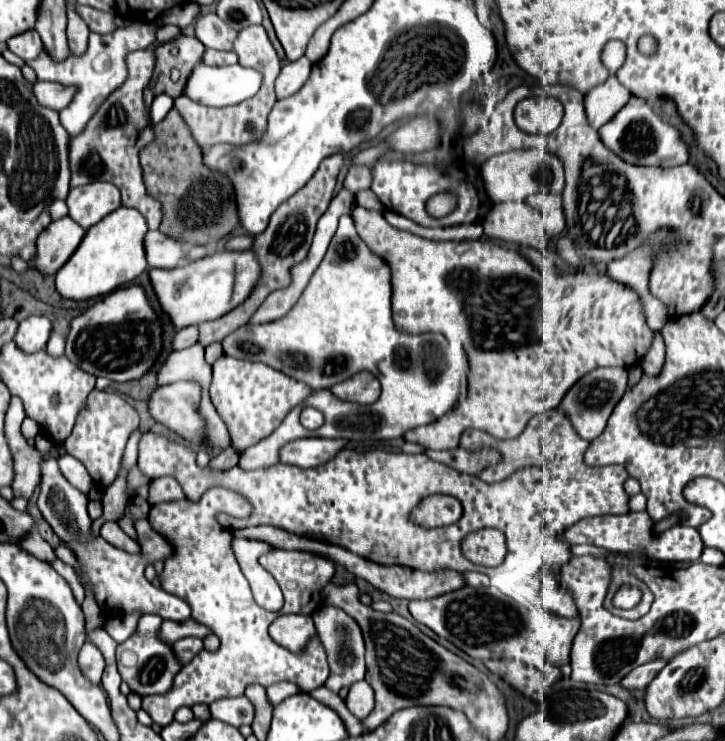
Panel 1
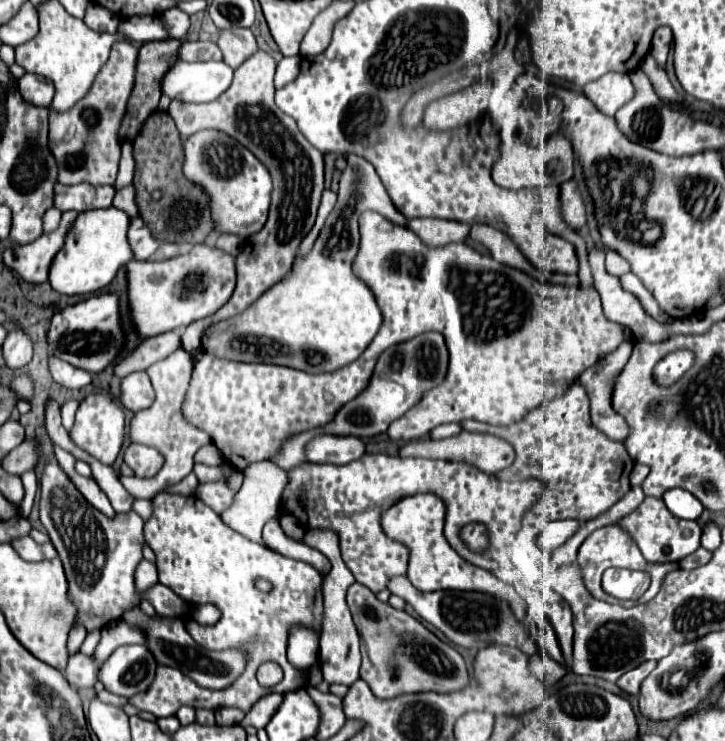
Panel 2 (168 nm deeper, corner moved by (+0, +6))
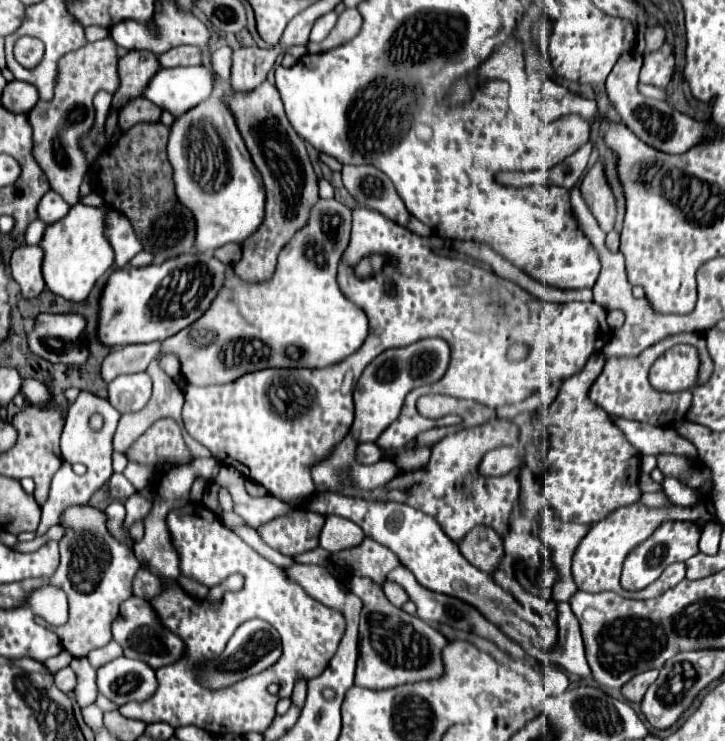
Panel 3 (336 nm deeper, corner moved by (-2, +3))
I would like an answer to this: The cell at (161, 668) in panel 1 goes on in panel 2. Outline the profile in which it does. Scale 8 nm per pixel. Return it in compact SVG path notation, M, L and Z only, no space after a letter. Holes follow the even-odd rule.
M121 646L117 648L107 662L99 670L99 680L105 684L105 688L113 694L121 696L135 696L137 692L145 692L149 684L155 678L155 658L145 646Z

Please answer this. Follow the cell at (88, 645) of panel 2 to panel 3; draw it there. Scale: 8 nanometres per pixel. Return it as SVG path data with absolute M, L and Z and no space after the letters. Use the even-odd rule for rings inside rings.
M87 657L81 659L73 659L69 665L75 671L77 677L77 685L73 689L75 693L75 703L83 709L91 703L95 703L97 697L97 683L95 683L95 669L89 665Z

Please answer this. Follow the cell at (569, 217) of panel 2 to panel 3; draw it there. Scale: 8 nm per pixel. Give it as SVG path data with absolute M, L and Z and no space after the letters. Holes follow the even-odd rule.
M597 159L597 163L587 171L583 183L581 183L581 195L591 209L591 213L597 217L601 229L609 233L615 225L617 217L617 203L615 195L607 183L605 169L603 169L603 159Z

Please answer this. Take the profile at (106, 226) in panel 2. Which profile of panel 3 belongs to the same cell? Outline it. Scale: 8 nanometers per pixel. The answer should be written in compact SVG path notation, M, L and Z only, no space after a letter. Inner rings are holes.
M81 203L73 205L61 221L47 225L39 247L43 249L43 265L41 265L43 279L53 295L61 295L67 301L79 303L87 299L95 281L109 267L113 267L115 253L103 233L105 233L105 209L85 207Z

